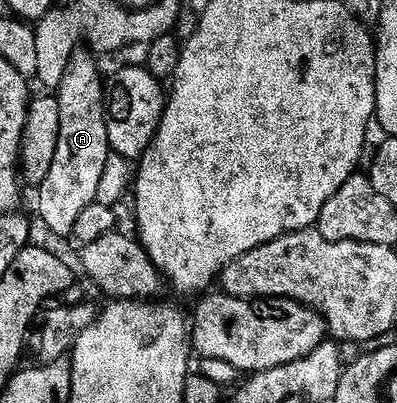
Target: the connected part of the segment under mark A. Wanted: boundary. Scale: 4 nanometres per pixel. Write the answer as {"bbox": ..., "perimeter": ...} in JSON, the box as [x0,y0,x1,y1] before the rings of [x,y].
{"bbox":[37,51,112,238],"perimeter":[[[78,51],[67,67],[67,73],[56,90],[58,98],[58,146],[56,159],[52,159],[52,171],[37,186],[38,213],[42,221],[58,237],[69,238],[73,234],[77,220],[84,215],[84,211],[98,200],[98,192],[108,167],[108,159],[112,152],[110,147],[110,132],[108,131],[108,89],[102,86],[102,73],[98,70],[99,58],[93,52]]]}

